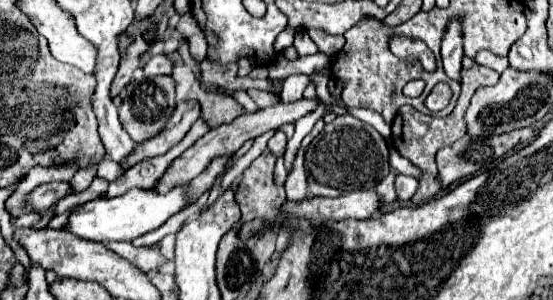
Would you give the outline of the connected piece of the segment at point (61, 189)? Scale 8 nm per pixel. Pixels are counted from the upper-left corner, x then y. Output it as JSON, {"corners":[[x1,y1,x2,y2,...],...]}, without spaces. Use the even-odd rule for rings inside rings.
{"corners":[[52,181,52,183,42,183,38,185,32,193,26,197,26,205,34,213,46,211,52,203,56,203,62,197,68,197,72,193,72,185,68,181]]}

